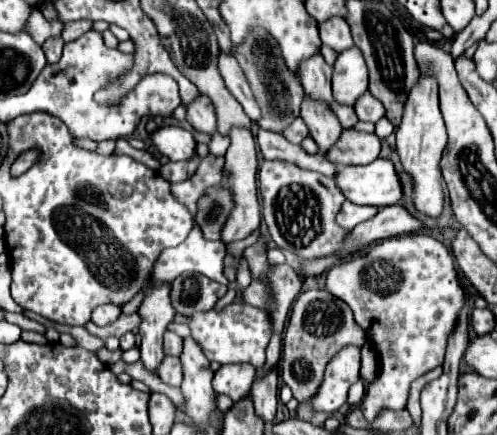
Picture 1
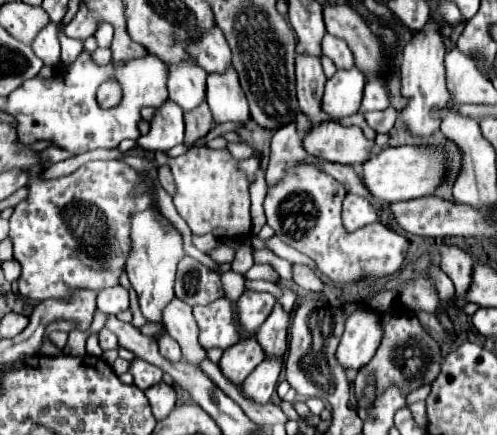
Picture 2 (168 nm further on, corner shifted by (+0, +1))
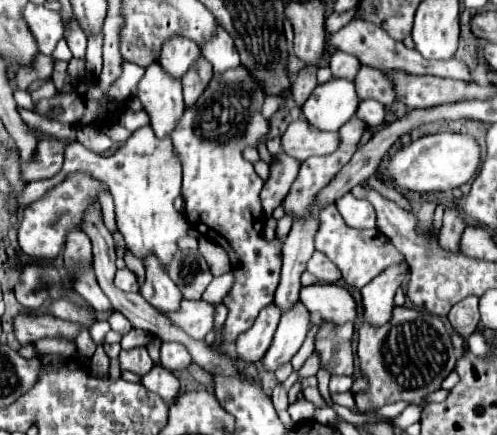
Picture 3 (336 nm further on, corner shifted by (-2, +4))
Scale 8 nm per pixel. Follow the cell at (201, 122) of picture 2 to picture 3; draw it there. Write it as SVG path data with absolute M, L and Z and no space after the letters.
M199 55L199 59L193 63L193 67L183 75L183 97L185 97L185 103L191 105L195 103L195 99L205 91L207 83L211 81L211 75L213 75L213 67L211 63Z

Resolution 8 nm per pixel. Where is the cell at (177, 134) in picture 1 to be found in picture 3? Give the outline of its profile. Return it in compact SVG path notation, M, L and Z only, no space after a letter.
M157 61L145 67L145 75L137 87L137 99L149 113L157 137L165 137L175 129L179 113L183 113L181 81L165 73Z

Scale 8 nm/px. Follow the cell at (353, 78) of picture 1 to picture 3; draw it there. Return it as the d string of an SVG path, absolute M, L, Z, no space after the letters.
M331 79L317 85L309 99L301 105L305 121L319 131L339 131L347 123L359 105L355 83L345 79Z

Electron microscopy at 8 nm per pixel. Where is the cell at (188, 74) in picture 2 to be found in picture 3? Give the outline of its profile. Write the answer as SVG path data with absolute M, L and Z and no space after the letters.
M173 35L163 43L159 63L169 75L175 75L177 79L181 79L191 69L191 63L199 57L199 53L201 51L195 45L195 41L181 35Z

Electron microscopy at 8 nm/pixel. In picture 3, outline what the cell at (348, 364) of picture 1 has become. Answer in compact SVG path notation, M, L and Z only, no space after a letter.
M407 261L395 263L387 269L383 269L381 275L377 275L371 283L367 283L361 289L363 295L363 307L365 307L365 321L367 323L387 323L393 311L393 295L395 291L405 283L409 275Z

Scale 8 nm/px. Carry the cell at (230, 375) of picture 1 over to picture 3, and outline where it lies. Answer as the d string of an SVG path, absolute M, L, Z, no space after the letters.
M271 303L267 307L263 307L263 311L259 313L259 317L255 319L253 327L249 331L245 331L239 339L237 339L237 353L245 359L245 361L259 361L263 359L263 355L267 353L267 349L271 347L275 329L279 325L279 317L281 317L281 309Z

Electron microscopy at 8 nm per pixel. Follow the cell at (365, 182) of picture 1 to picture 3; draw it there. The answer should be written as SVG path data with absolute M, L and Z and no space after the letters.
M435 133L421 137L389 159L389 177L395 187L419 193L441 193L465 185L479 169L481 149L475 137L463 133Z

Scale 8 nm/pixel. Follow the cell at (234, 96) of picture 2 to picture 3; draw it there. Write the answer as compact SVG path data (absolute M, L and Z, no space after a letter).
M217 25L213 39L209 39L203 45L201 53L211 61L213 73L217 73L217 75L221 75L225 69L239 65L239 55L237 55L235 43L233 43L231 35L227 35L227 31L221 25Z

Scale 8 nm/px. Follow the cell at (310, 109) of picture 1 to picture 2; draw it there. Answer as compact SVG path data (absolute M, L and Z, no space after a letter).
M297 58L297 98L299 98L299 108L305 116L311 120L331 120L323 108L321 108L321 98L323 98L323 88L325 88L325 74L321 68L319 58Z

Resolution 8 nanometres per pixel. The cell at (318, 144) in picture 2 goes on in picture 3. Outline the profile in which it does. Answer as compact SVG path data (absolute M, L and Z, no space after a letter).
M305 119L293 121L281 139L281 149L297 161L311 155L329 155L339 145L339 135L329 131L315 131Z

